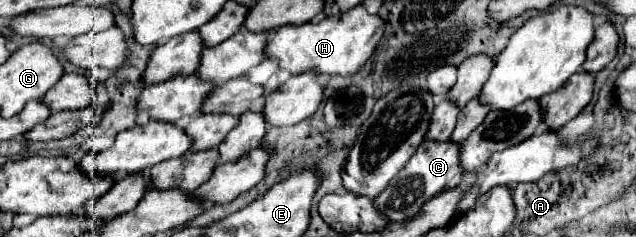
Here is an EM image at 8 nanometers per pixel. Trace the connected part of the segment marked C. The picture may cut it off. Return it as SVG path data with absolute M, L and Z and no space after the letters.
M426 139L418 147L418 151L412 155L410 163L404 165L398 171L398 175L392 179L392 183L388 183L388 187L382 191L382 195L374 199L376 207L380 207L380 211L384 211L390 217L390 221L408 219L416 215L428 199L436 197L438 193L446 189L456 187L462 179L462 173L464 171L460 167L460 145L458 143Z

